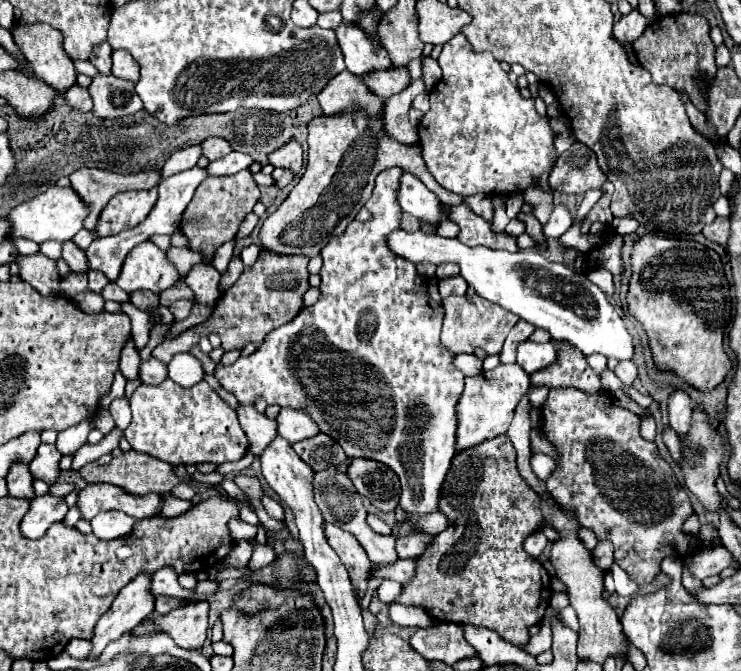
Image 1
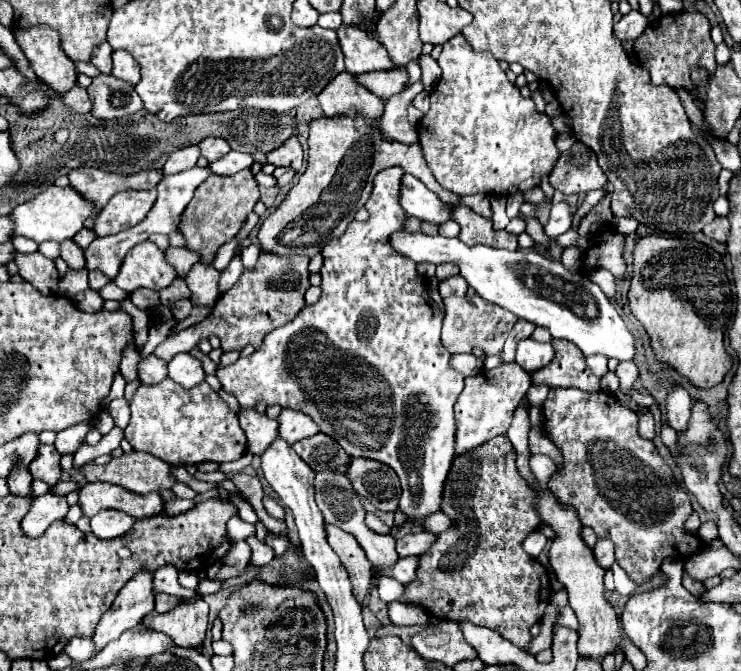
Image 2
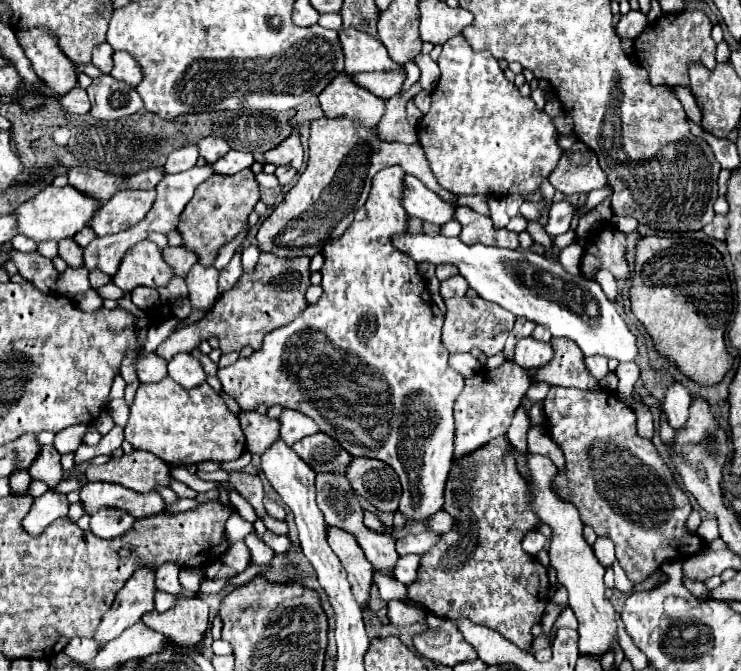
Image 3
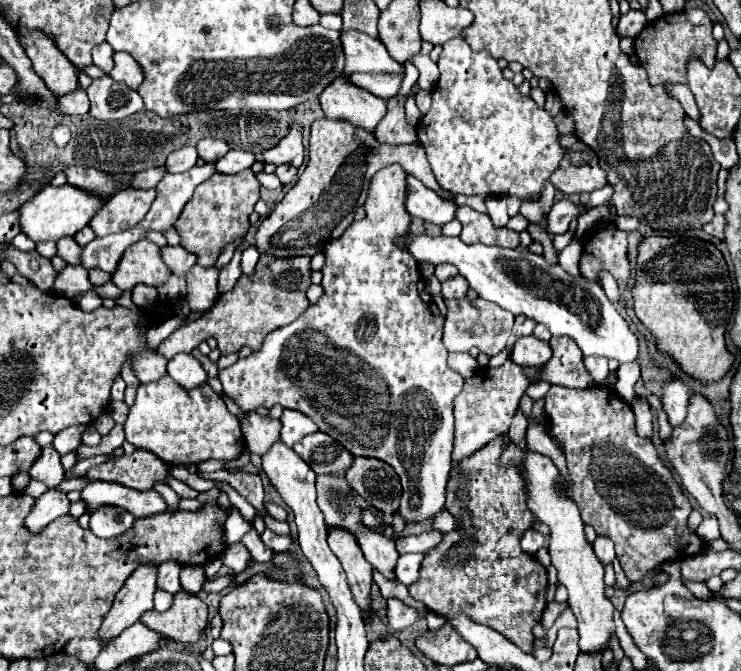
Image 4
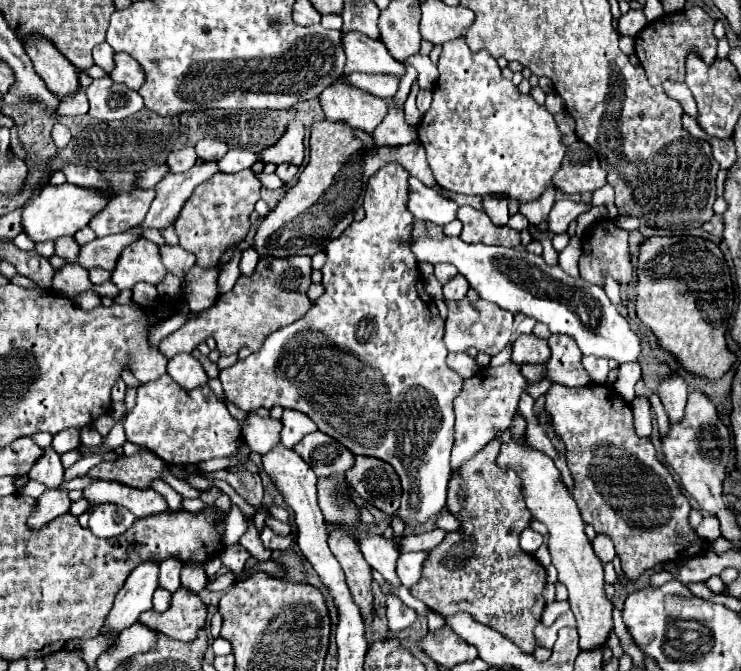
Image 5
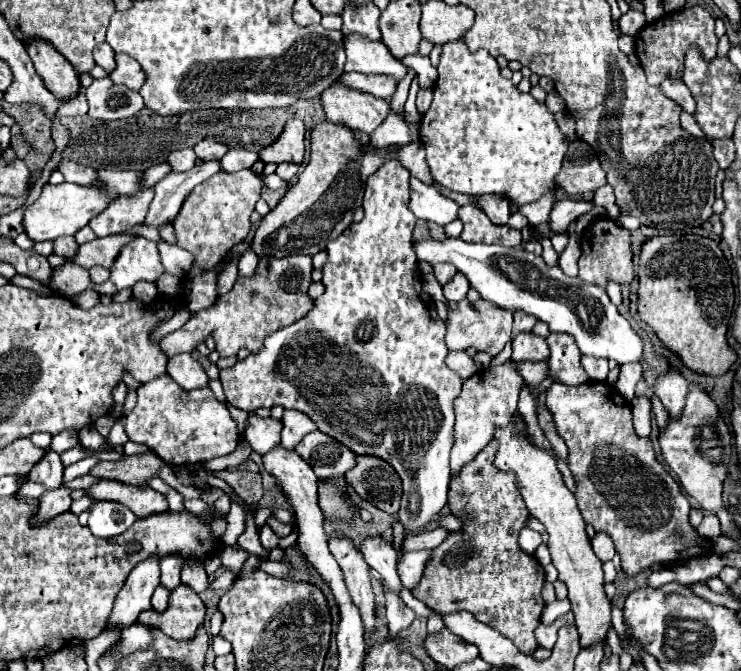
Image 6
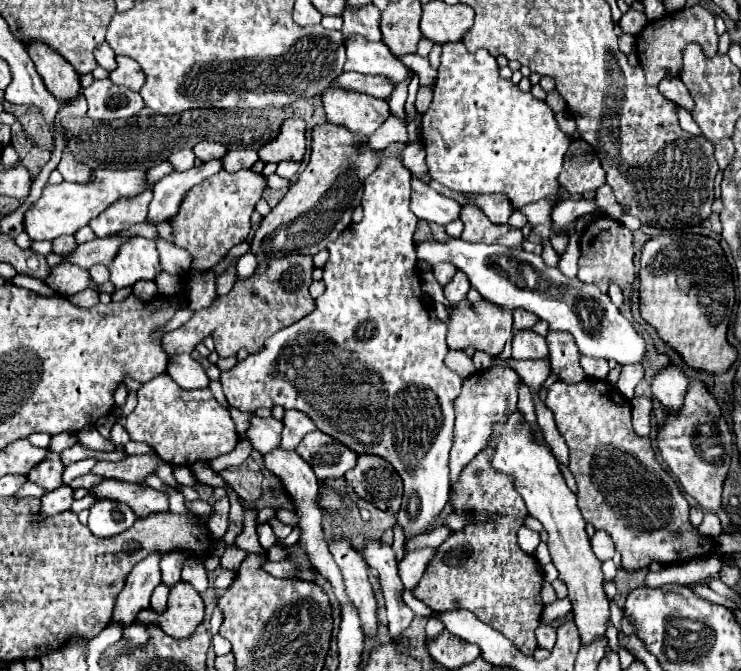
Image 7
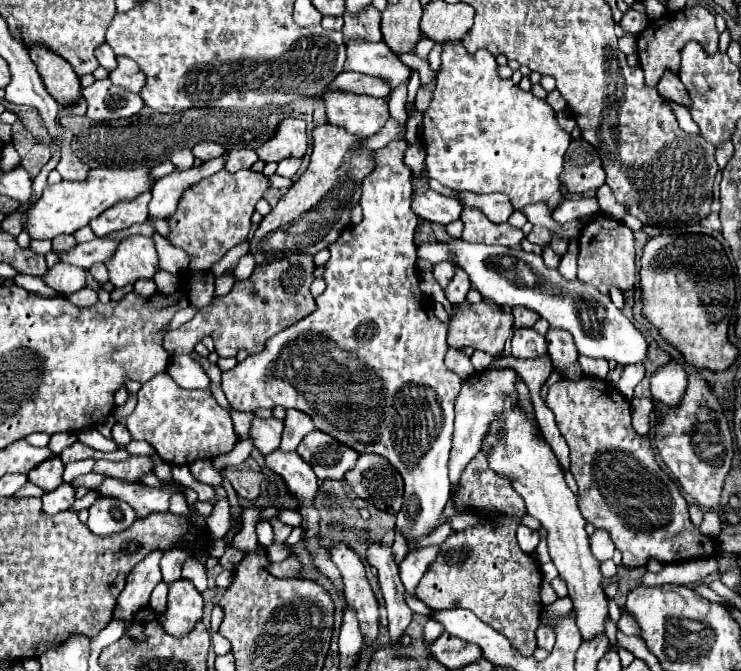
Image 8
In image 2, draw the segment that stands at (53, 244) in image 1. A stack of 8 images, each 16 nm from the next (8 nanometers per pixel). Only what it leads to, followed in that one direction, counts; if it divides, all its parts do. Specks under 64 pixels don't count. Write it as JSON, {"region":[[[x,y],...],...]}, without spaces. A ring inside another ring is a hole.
{"region":[[[48,240],[44,244],[40,244],[40,252],[48,258],[60,258],[60,242],[54,242],[54,240]]]}

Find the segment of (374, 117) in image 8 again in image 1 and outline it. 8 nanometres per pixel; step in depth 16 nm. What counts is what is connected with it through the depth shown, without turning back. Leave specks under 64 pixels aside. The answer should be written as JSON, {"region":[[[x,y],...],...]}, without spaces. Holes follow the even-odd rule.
{"region":[[[348,70],[336,74],[318,92],[318,102],[320,102],[326,116],[332,116],[336,112],[346,112],[356,102],[360,102],[360,106],[370,116],[376,116],[382,110],[380,98],[374,96],[372,92],[368,92],[368,88],[364,88],[360,76],[352,76],[352,72],[348,72]]]}

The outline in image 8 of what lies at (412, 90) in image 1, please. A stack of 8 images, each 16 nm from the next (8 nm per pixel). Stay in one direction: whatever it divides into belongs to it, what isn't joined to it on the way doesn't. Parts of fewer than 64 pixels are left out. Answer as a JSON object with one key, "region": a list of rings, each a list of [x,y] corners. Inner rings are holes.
{"region":[[[390,118],[374,136],[360,142],[360,146],[368,148],[368,150],[378,150],[378,148],[384,148],[388,142],[394,142],[394,140],[400,140],[400,138],[406,140],[406,126],[396,122],[394,118]]]}

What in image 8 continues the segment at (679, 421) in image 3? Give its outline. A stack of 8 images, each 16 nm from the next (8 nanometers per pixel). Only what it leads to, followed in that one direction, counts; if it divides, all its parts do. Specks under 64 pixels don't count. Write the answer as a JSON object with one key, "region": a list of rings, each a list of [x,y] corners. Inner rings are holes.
{"region":[[[668,362],[660,370],[656,370],[656,374],[650,378],[652,396],[670,408],[680,406],[686,386],[688,386],[688,380],[686,380],[684,368],[676,362]]]}

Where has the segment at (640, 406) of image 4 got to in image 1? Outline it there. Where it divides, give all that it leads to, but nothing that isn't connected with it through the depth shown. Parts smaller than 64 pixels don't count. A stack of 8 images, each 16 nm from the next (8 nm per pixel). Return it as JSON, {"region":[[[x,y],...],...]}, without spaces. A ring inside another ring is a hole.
{"region":[[[642,418],[640,434],[642,434],[648,442],[654,442],[654,438],[656,438],[656,422],[654,422],[654,418]]]}

